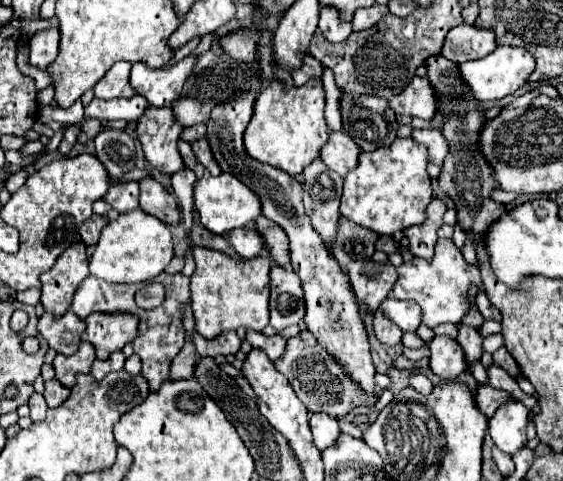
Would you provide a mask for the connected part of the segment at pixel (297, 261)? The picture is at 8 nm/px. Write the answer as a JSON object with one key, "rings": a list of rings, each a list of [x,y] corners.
{"rings":[[[252,71],[248,77],[250,87],[246,91],[238,91],[232,97],[228,97],[222,103],[216,103],[210,111],[210,119],[206,123],[206,139],[210,143],[210,149],[214,153],[214,159],[218,161],[220,169],[226,173],[232,173],[236,179],[240,179],[246,187],[250,187],[262,203],[262,215],[270,221],[278,223],[288,239],[290,239],[290,263],[296,275],[302,281],[304,289],[304,303],[306,303],[306,315],[304,325],[306,329],[316,337],[316,341],[328,351],[328,355],[342,365],[346,375],[360,385],[362,391],[372,393],[376,389],[374,383],[374,363],[370,355],[370,343],[368,333],[364,327],[364,319],[360,315],[358,303],[354,301],[354,291],[350,287],[350,281],[346,273],[340,269],[338,261],[332,257],[332,253],[326,249],[326,243],[322,237],[314,231],[310,225],[310,217],[304,211],[302,205],[302,185],[290,177],[288,173],[282,173],[280,169],[274,169],[270,165],[262,165],[260,161],[254,161],[252,157],[246,157],[246,149],[242,145],[242,133],[246,131],[254,101],[264,85],[264,77],[260,71]]]}

